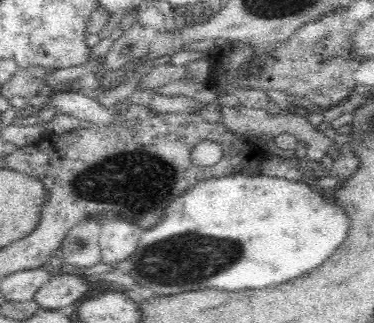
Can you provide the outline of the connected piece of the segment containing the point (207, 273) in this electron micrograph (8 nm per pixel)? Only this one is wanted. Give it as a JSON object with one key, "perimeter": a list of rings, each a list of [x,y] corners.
{"perimeter":[[[232,174],[198,181],[166,208],[158,224],[143,231],[136,250],[117,268],[132,276],[136,289],[148,288],[160,295],[203,288],[252,290],[288,282],[320,266],[346,238],[348,215],[334,204],[328,192],[314,191],[305,180]]]}

